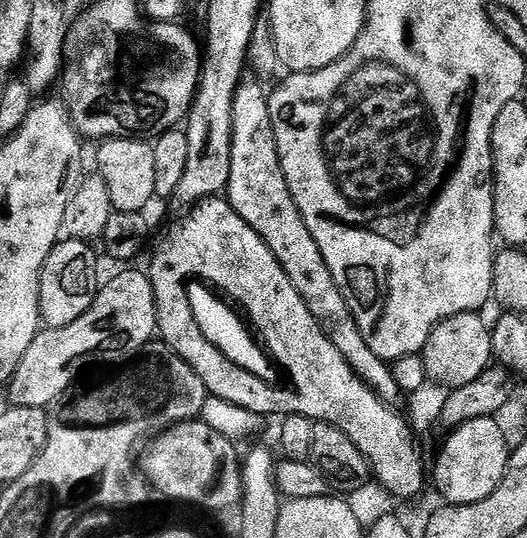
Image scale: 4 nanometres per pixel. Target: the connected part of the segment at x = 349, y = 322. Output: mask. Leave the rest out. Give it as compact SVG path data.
M249 76L237 84L232 94L232 146L226 200L232 210L258 234L262 243L274 251L274 259L278 259L290 283L294 283L294 291L302 295L306 307L310 307L310 315L314 315L330 343L342 351L342 359L346 359L352 370L381 397L392 399L392 396L397 396L398 390L389 362L366 347L366 339L362 339L362 331L358 331L358 323L350 307L346 299L342 299L342 291L338 291L338 283L334 283L334 275L330 275L330 267L326 267L322 251L318 251L318 243L314 243L314 237L310 235L290 195L286 175L280 166L274 127L270 123L269 94L266 89L264 93L255 76Z

